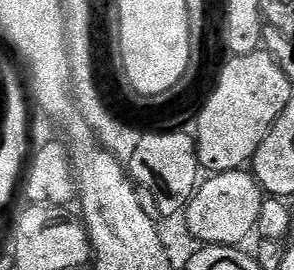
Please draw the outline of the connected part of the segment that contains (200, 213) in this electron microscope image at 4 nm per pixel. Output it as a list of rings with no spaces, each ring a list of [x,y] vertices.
[[[249,170],[219,171],[203,178],[194,196],[186,202],[186,231],[202,245],[238,247],[255,234],[260,221],[260,205],[264,192]]]

